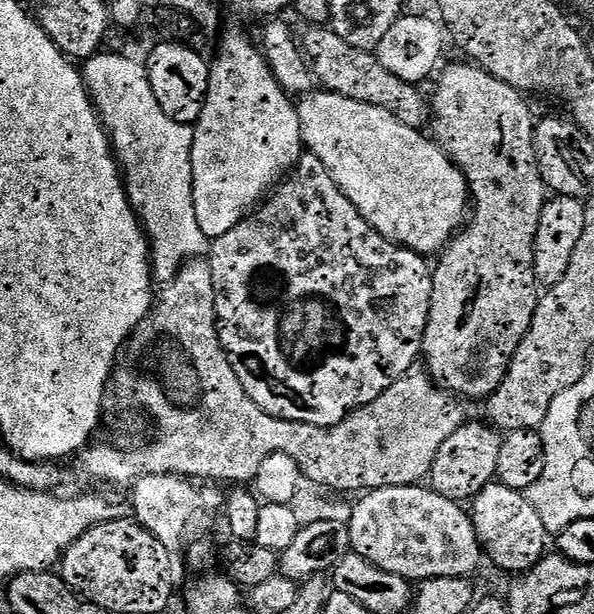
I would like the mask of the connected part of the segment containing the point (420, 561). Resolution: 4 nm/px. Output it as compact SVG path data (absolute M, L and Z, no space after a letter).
M422 484L373 488L358 499L348 519L350 547L353 553L369 561L375 569L400 575L409 582L423 582L429 578L471 577L472 572L479 571L480 564L474 560L474 544L478 541L478 534L471 515L459 503L440 496Z

